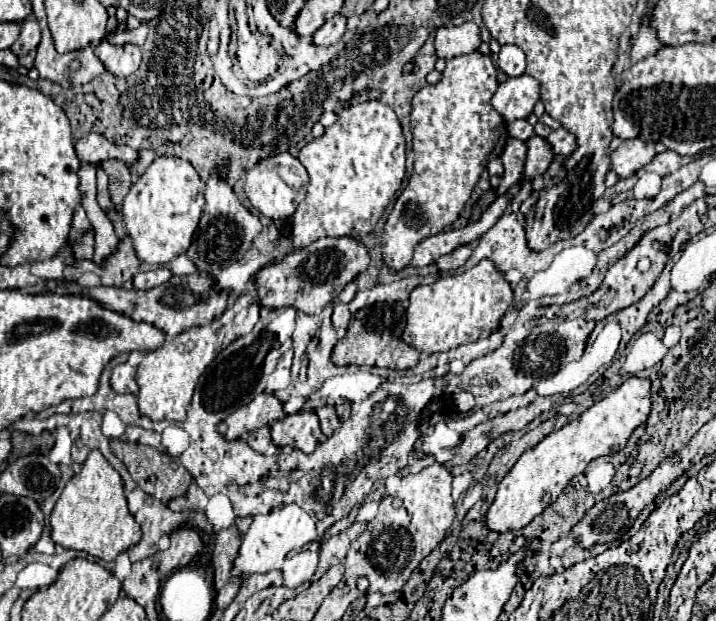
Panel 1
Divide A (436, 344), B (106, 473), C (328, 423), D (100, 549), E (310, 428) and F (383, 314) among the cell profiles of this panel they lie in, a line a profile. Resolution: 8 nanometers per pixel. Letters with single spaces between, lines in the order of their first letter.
A
B D
C
E
F

